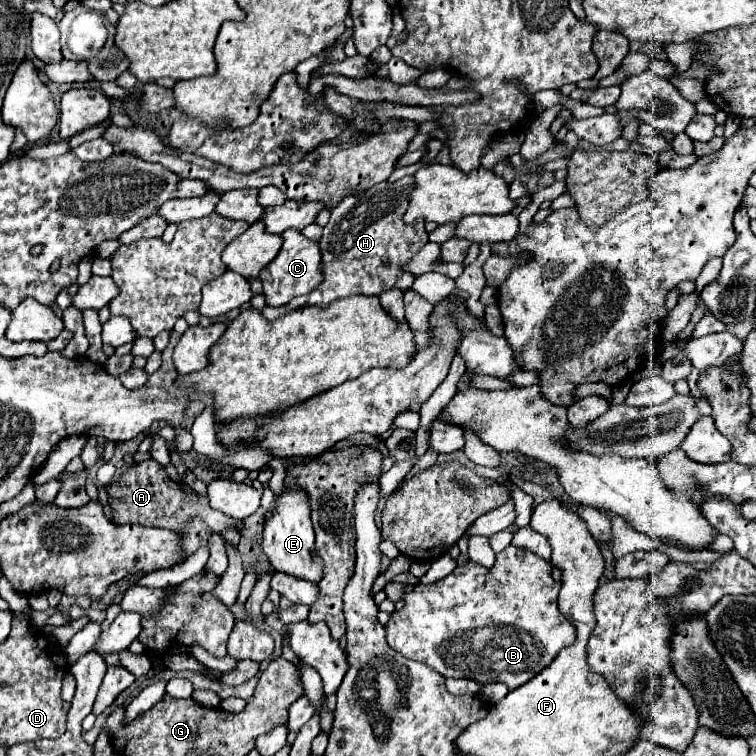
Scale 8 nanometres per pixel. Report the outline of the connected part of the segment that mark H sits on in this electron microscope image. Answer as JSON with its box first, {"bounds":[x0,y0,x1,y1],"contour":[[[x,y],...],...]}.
{"bounds":[261,177,429,319],"contour":[[[403,177],[395,183],[381,181],[371,189],[355,195],[347,195],[333,211],[329,223],[323,227],[323,237],[319,239],[321,255],[323,255],[323,283],[319,289],[311,291],[305,297],[293,299],[285,307],[269,309],[267,305],[261,309],[265,319],[275,319],[285,315],[291,309],[303,305],[329,305],[339,297],[349,295],[379,295],[385,289],[409,289],[413,283],[413,275],[403,271],[401,265],[409,261],[429,239],[425,231],[425,221],[405,223],[403,213],[409,205],[413,177]]]}

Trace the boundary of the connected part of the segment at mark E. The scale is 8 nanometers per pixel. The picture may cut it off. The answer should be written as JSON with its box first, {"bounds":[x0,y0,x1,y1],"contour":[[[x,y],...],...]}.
{"bounds":[263,491,323,583],"contour":[[[285,491],[281,497],[277,497],[277,503],[275,515],[265,523],[263,529],[263,551],[269,557],[271,567],[279,573],[319,583],[323,579],[323,563],[319,561],[315,549],[315,533],[309,517],[311,507],[307,495],[303,491]]]}

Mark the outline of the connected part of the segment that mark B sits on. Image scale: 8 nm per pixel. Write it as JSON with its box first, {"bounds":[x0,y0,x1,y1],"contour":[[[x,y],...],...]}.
{"bounds":[385,545,575,689],"contour":[[[515,545],[501,551],[495,567],[491,569],[473,561],[467,563],[459,565],[443,579],[431,585],[419,583],[411,593],[407,593],[405,605],[399,611],[393,611],[385,625],[387,641],[391,649],[403,657],[421,661],[443,677],[475,679],[481,685],[501,681],[509,689],[517,689],[545,669],[563,647],[569,647],[575,641],[575,627],[559,613],[557,607],[561,585],[553,579],[551,565],[545,559]]]}

